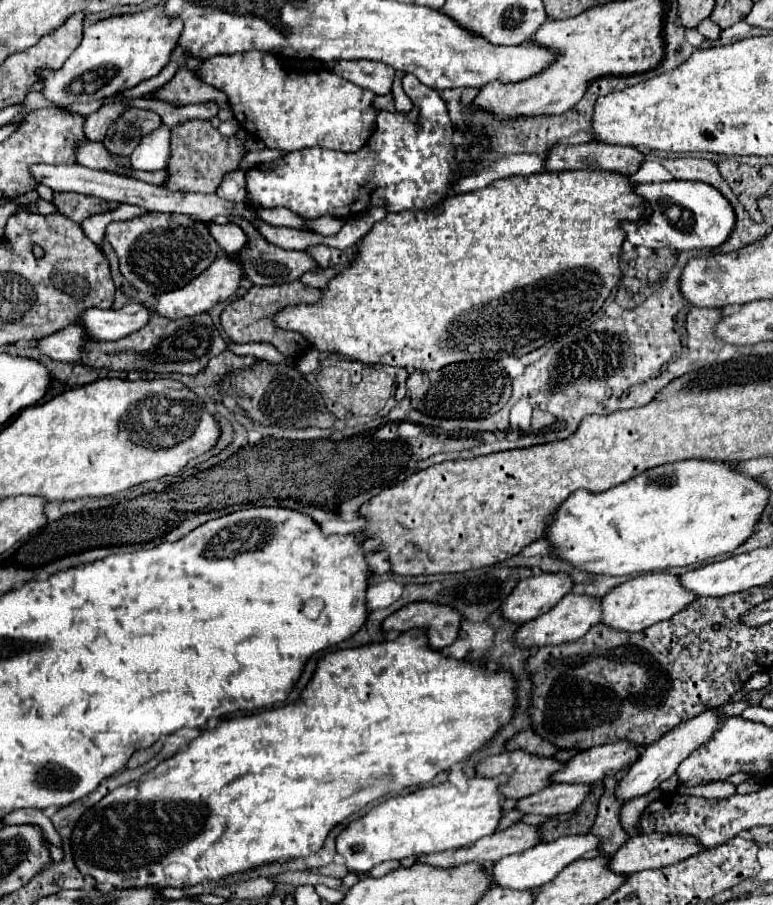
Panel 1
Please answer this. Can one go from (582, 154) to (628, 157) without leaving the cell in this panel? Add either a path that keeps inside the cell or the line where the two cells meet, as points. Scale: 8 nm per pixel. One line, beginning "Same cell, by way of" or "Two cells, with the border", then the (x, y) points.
Same cell, by way of (622, 151)

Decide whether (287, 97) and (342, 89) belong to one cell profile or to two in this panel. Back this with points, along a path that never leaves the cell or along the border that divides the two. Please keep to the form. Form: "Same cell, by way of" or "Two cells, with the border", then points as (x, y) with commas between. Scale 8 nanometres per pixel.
Same cell, by way of (318, 105)

